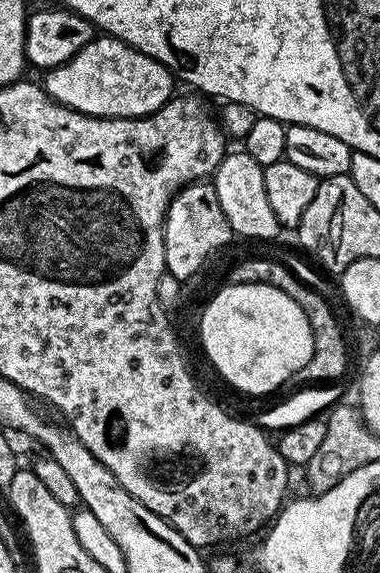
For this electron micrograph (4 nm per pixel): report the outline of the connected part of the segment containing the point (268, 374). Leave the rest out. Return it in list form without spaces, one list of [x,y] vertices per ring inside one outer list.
[[[225,284],[225,287],[210,300],[205,306],[205,311],[201,314],[201,346],[205,349],[205,354],[209,357],[209,362],[234,386],[237,390],[242,390],[245,394],[269,394],[272,390],[277,390],[282,385],[288,383],[291,376],[295,376],[295,372],[299,372],[299,368],[303,368],[303,364],[307,364],[307,360],[311,360],[311,352],[313,351],[313,333],[311,332],[311,324],[307,324],[307,316],[303,312],[303,308],[299,308],[299,304],[295,304],[295,300],[291,300],[291,296],[287,296],[287,292],[279,292],[279,288],[268,286],[267,284]]]

